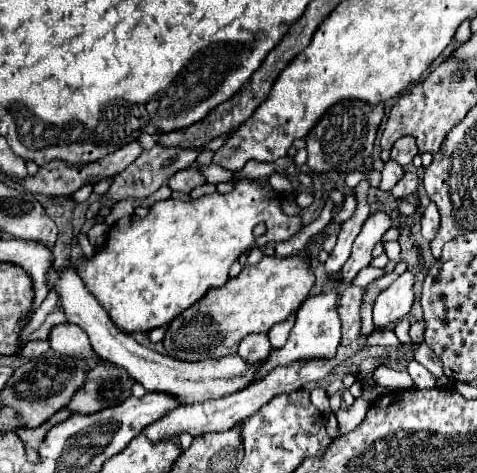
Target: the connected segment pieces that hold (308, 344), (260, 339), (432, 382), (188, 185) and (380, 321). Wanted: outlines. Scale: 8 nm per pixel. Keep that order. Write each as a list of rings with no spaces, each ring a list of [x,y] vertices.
[[[334,283],[332,289],[328,289],[326,293],[310,297],[302,303],[302,307],[298,309],[296,325],[290,331],[286,345],[270,353],[268,363],[264,363],[264,373],[268,373],[272,367],[294,363],[296,359],[332,359],[332,355],[336,355],[336,347],[340,343],[340,317],[336,315],[338,289],[340,289],[340,283]]]
[[[248,335],[240,347],[238,347],[238,355],[244,355],[244,359],[264,359],[268,357],[268,351],[272,351],[272,345],[268,341],[268,335]]]
[[[410,361],[410,363],[408,363],[408,373],[410,373],[416,389],[436,387],[436,379],[430,375],[430,371],[424,369],[424,367],[422,367],[420,363],[416,363],[416,361]]]
[[[192,167],[178,171],[178,173],[172,175],[170,181],[168,181],[170,189],[176,191],[176,193],[190,193],[194,187],[198,187],[198,185],[202,185],[202,183],[206,183],[204,175],[202,175],[200,171],[196,171],[196,169],[192,169]]]
[[[402,273],[388,289],[384,289],[374,303],[374,325],[388,327],[406,317],[414,303],[414,273]]]

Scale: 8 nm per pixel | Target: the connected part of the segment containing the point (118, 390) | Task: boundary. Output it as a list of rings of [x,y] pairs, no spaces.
[[[98,363],[88,373],[88,383],[82,391],[76,393],[68,409],[74,413],[96,413],[106,407],[116,407],[124,399],[132,395],[134,379],[124,371],[122,367],[116,367],[114,363]]]

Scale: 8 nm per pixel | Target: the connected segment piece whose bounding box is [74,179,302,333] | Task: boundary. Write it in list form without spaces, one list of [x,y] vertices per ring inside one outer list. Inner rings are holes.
[[[240,179],[226,195],[210,193],[188,201],[172,197],[166,201],[158,201],[150,207],[146,217],[130,215],[116,221],[116,225],[112,225],[110,229],[106,245],[92,259],[84,259],[74,267],[86,283],[88,291],[100,301],[100,305],[110,313],[112,321],[120,329],[124,329],[126,333],[156,329],[170,323],[176,315],[202,299],[210,289],[222,287],[230,279],[228,273],[232,263],[242,253],[250,253],[254,247],[264,247],[272,241],[288,241],[302,229],[302,217],[284,215],[282,205],[276,199],[278,195],[274,195],[274,189],[270,185]],[[262,221],[266,223],[268,231],[262,237],[254,237],[254,227]]]

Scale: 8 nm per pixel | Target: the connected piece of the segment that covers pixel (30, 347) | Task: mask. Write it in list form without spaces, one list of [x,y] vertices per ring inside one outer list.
[[[30,341],[24,345],[24,349],[20,351],[26,359],[36,359],[36,357],[42,357],[44,353],[50,351],[50,343],[48,341]]]

